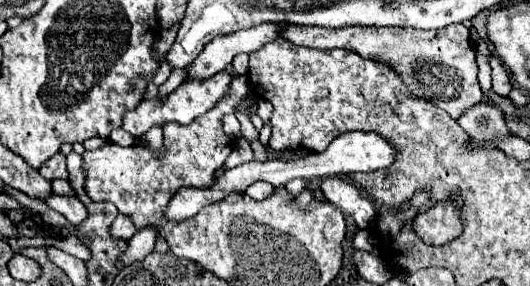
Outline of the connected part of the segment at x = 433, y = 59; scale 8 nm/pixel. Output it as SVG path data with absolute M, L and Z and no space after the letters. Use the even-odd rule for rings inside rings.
M284 22L280 24L280 36L296 46L308 48L344 48L360 54L362 58L378 60L388 64L400 74L402 82L410 92L428 102L440 106L454 120L470 106L482 100L482 90L478 84L478 64L474 44L470 40L468 28L464 24L450 24L440 30L416 30L400 26L352 26L352 28L320 28L320 26L300 26Z

